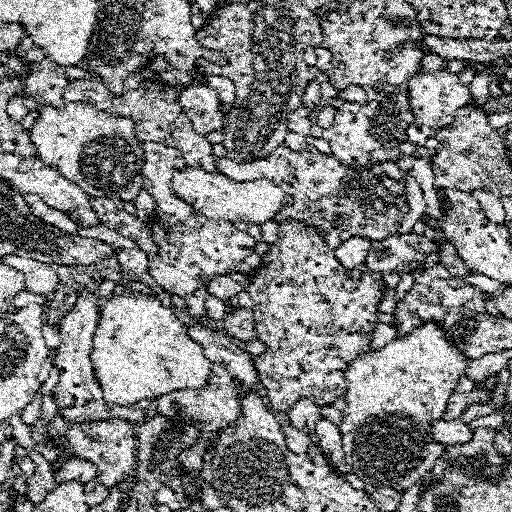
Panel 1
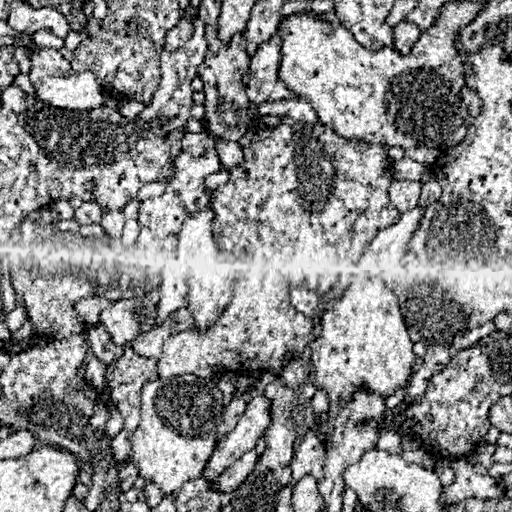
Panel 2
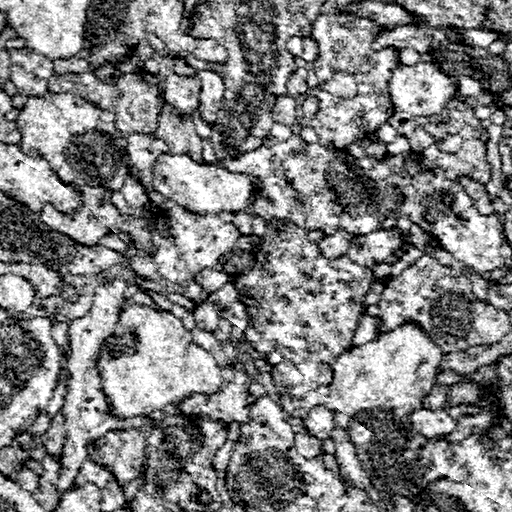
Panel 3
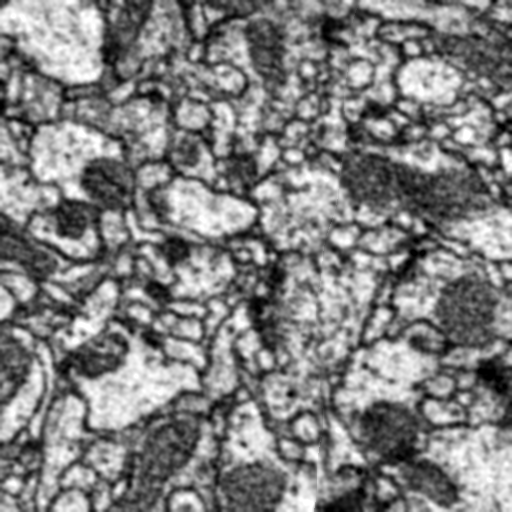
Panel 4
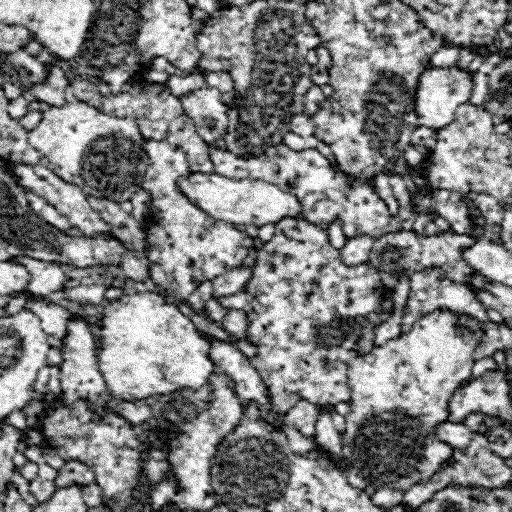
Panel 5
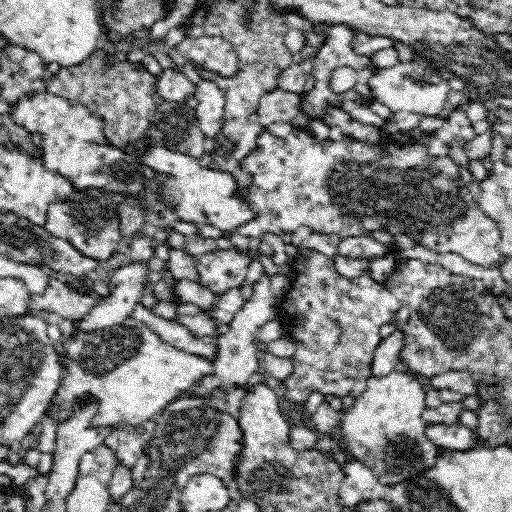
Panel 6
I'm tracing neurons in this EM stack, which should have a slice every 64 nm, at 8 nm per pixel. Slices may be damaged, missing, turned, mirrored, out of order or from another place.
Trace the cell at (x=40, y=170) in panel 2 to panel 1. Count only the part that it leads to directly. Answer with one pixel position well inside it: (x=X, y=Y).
(x=361, y=33)

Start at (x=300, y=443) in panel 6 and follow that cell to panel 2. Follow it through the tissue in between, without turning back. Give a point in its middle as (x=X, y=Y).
(x=431, y=190)

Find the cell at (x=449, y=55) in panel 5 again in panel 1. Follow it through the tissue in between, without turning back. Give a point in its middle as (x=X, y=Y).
(x=434, y=62)

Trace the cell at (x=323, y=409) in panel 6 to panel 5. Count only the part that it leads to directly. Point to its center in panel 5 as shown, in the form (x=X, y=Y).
(x=303, y=416)

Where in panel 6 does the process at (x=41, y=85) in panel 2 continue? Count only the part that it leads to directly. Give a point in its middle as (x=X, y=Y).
(x=407, y=87)

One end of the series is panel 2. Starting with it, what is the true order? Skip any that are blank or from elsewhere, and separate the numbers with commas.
2, 5, 1, 3, 4, 6

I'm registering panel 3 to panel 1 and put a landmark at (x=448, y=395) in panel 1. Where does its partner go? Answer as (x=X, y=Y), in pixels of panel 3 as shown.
(x=434, y=386)

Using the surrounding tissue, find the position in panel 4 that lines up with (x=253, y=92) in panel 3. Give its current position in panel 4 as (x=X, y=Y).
(x=266, y=118)

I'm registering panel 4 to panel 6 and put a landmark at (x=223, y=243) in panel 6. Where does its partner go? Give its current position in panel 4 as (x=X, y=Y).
(x=207, y=251)

